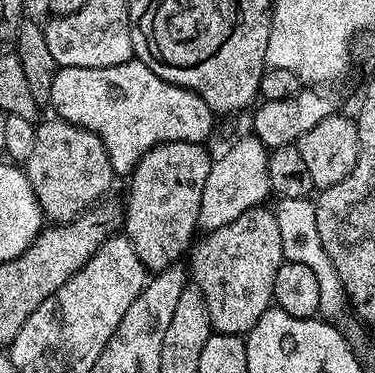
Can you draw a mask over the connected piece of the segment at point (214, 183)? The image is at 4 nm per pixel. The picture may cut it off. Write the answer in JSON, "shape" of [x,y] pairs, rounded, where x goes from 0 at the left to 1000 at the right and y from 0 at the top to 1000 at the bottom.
{"shape":[[[680,365],[643,370],[603,413],[568,424],[563,461],[552,461],[552,493],[541,493],[541,536],[531,547],[528,609],[565,622],[637,590],[648,568],[699,550],[723,520],[720,405]]]}

